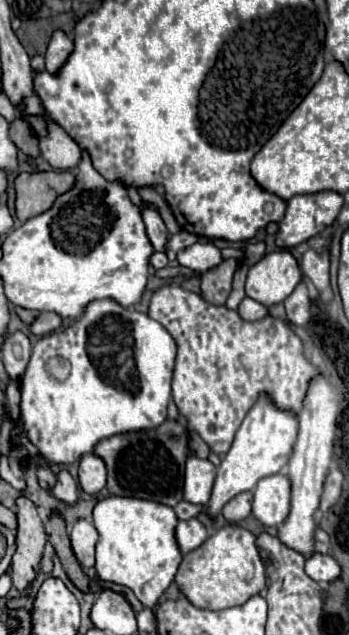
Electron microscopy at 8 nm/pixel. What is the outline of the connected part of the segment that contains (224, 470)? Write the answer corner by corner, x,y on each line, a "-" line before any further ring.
261,396
245,416
241,428
235,434
231,450
225,454
225,458
217,468
215,486
211,492
211,500
207,504
207,516
211,520
217,520
223,506
229,500
233,500
237,494
253,490
255,484
265,476
279,474
289,460
289,452
293,450
295,436
297,436
297,416
273,408
273,404
265,396

